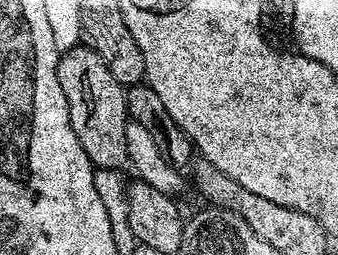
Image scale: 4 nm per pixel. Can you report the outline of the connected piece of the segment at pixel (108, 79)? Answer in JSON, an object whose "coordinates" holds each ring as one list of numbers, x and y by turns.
{"coordinates":[[77,44,65,51,58,60,60,88,68,100,70,123,80,140,80,148,88,160,99,170,116,170,127,165,124,128,128,121,126,90,116,76,108,72,108,64,90,49,89,45]]}

